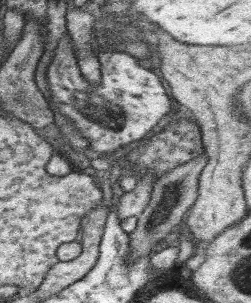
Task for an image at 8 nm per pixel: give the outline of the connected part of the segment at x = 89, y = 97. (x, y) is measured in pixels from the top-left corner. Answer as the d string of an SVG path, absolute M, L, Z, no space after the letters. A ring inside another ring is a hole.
M65 35L59 40L46 71L48 88L58 111L87 138L91 149L105 157L126 145L130 146L132 142L144 141L172 107L160 77L148 65L142 67L136 63L134 56L121 48L114 52L100 50L97 57L101 63L101 80L95 84L88 83L71 45L71 37Z

